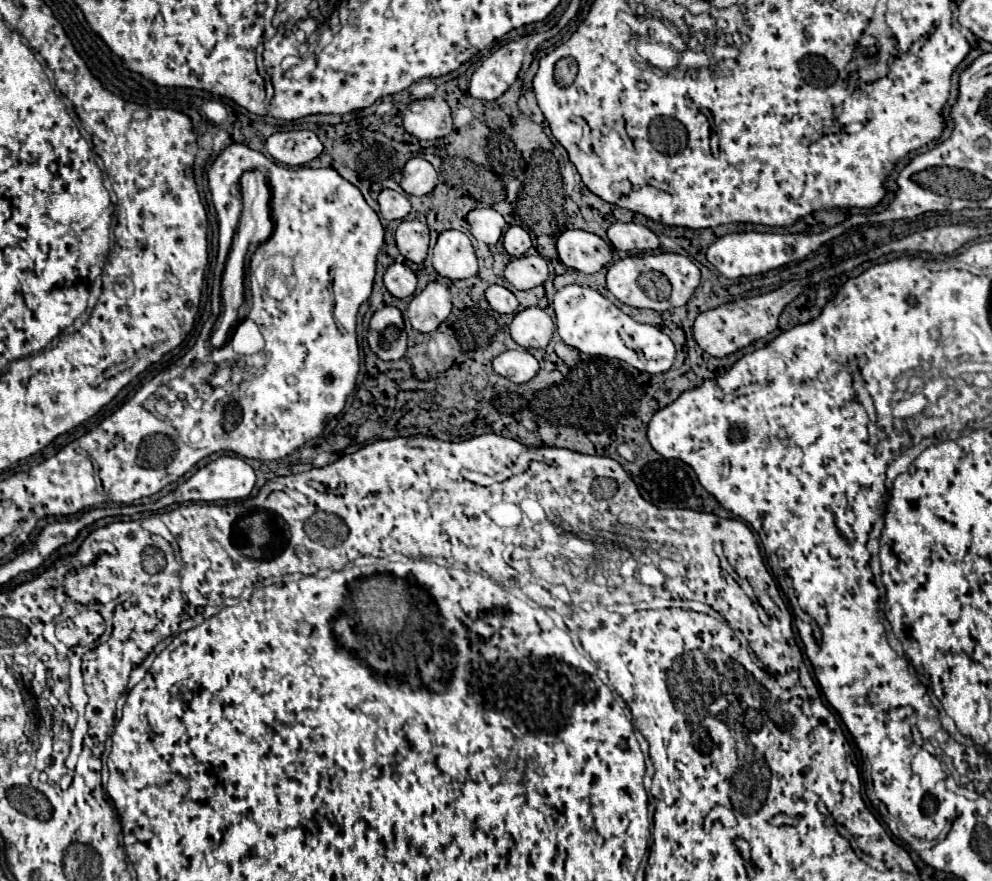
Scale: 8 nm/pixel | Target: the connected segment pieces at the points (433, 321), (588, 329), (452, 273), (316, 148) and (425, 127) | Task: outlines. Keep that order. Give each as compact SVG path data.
M428 283L422 293L414 295L408 303L408 319L410 325L420 333L436 331L438 325L450 315L452 301L450 291L440 283Z
M568 285L560 289L554 295L554 311L556 311L558 335L566 345L582 353L618 359L636 367L638 371L646 371L652 375L664 373L672 367L674 361L672 339L658 327L634 321L594 289L580 285Z
M444 231L432 253L434 269L448 279L468 279L478 273L474 247L462 231Z
M284 131L266 139L266 151L288 167L302 167L322 153L322 143L312 131Z
M420 99L406 107L402 117L404 129L418 139L438 139L452 131L450 107L444 99Z

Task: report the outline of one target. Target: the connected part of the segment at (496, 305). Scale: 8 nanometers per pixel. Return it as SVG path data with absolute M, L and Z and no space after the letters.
M490 285L486 291L486 299L496 313L514 313L518 307L518 299L514 293L502 285Z

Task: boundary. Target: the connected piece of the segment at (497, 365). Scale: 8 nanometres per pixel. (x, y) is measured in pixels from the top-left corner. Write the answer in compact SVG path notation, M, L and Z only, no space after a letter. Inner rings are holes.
M504 351L494 359L494 371L514 383L528 383L540 371L538 361L526 351Z

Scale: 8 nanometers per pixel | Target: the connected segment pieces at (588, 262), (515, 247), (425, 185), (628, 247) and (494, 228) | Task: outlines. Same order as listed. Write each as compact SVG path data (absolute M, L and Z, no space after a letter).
M572 229L558 237L558 257L566 267L580 273L598 273L612 263L612 249L598 235Z
M514 225L504 233L502 245L504 245L504 249L508 251L510 257L522 257L532 247L532 241L530 241L530 235L524 227Z
M414 157L414 159L410 159L410 161L404 165L404 169L402 169L400 187L402 187L408 195L424 197L424 195L428 195L428 193L434 189L436 179L438 179L438 173L436 173L436 169L434 169L426 159Z
M614 223L608 229L608 239L616 249L634 255L660 249L658 237L648 227L636 223Z
M482 207L482 209L470 211L468 223L470 223L470 233L486 245L498 243L498 239L502 237L504 225L506 225L504 217L498 211L494 211L492 207Z

